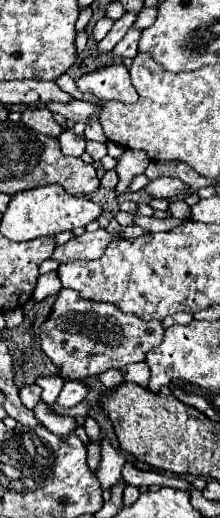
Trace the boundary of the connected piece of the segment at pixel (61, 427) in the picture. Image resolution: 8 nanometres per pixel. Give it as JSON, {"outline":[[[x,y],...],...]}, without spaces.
{"outline":[[[39,404],[39,408],[33,410],[37,420],[43,420],[43,426],[47,430],[51,430],[53,434],[65,438],[65,436],[71,436],[77,428],[77,420],[75,418],[69,418],[69,416],[59,416],[59,414],[49,414],[47,410],[47,404]]]}

